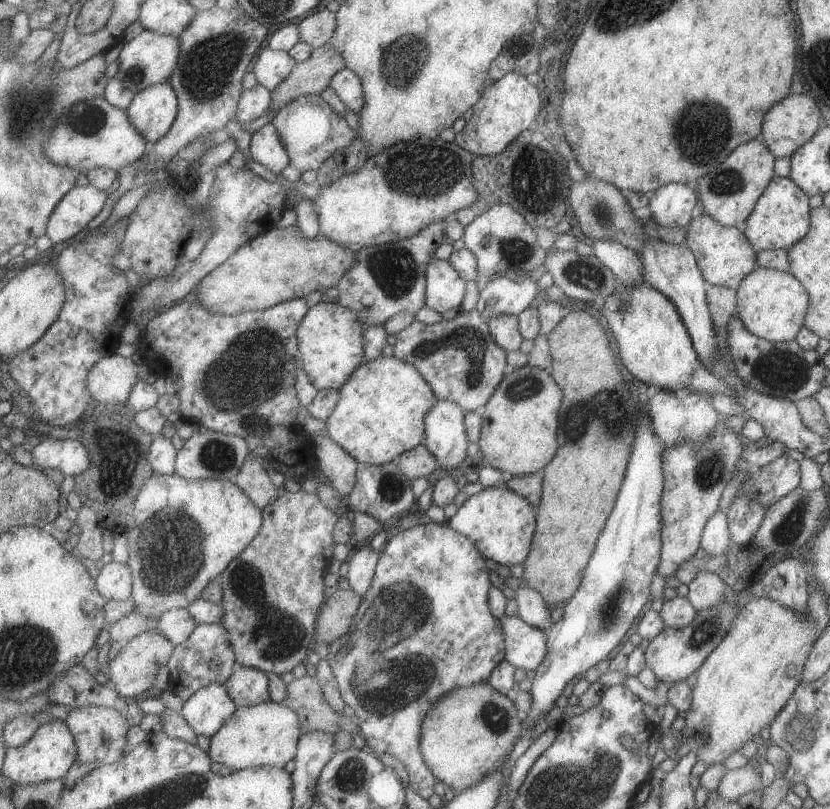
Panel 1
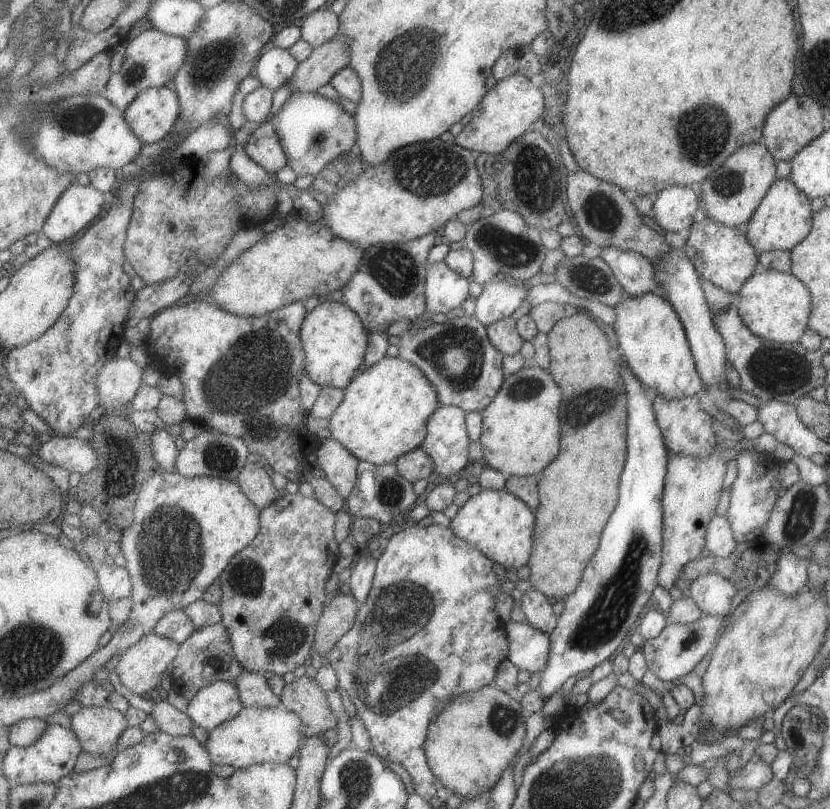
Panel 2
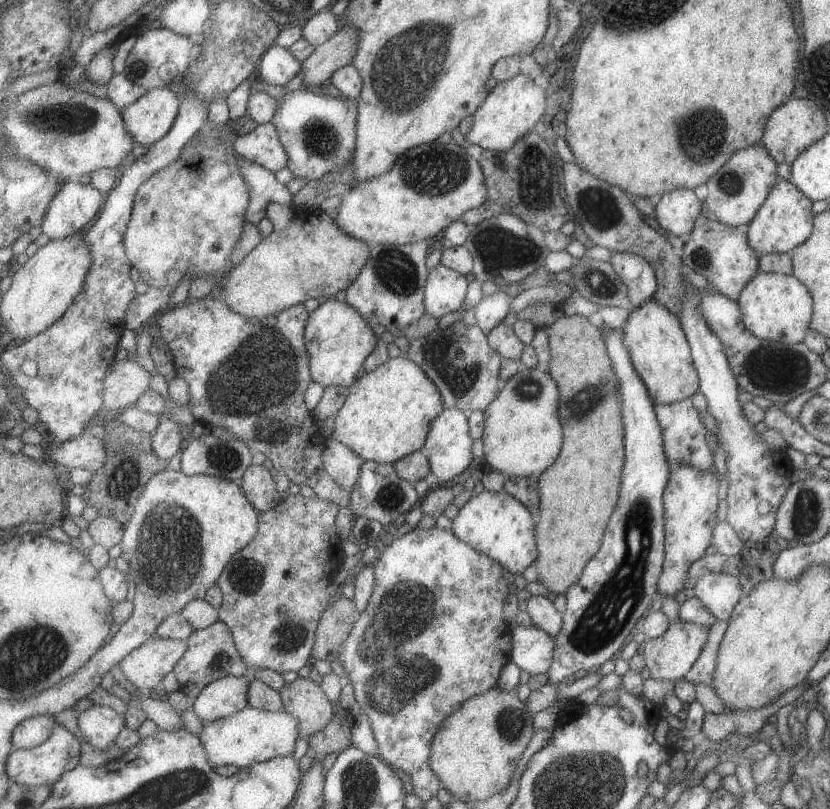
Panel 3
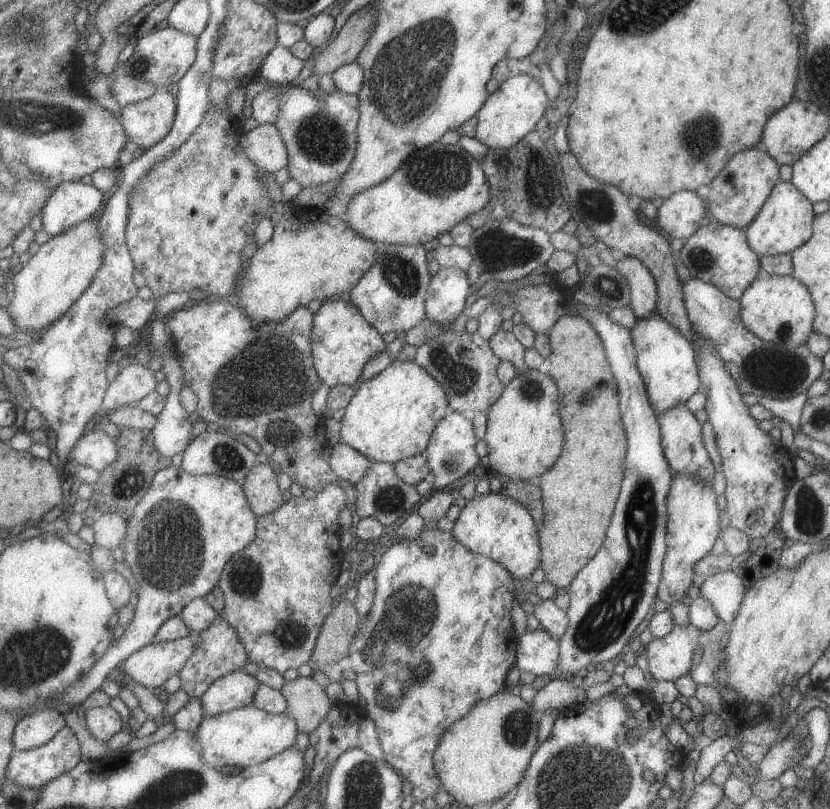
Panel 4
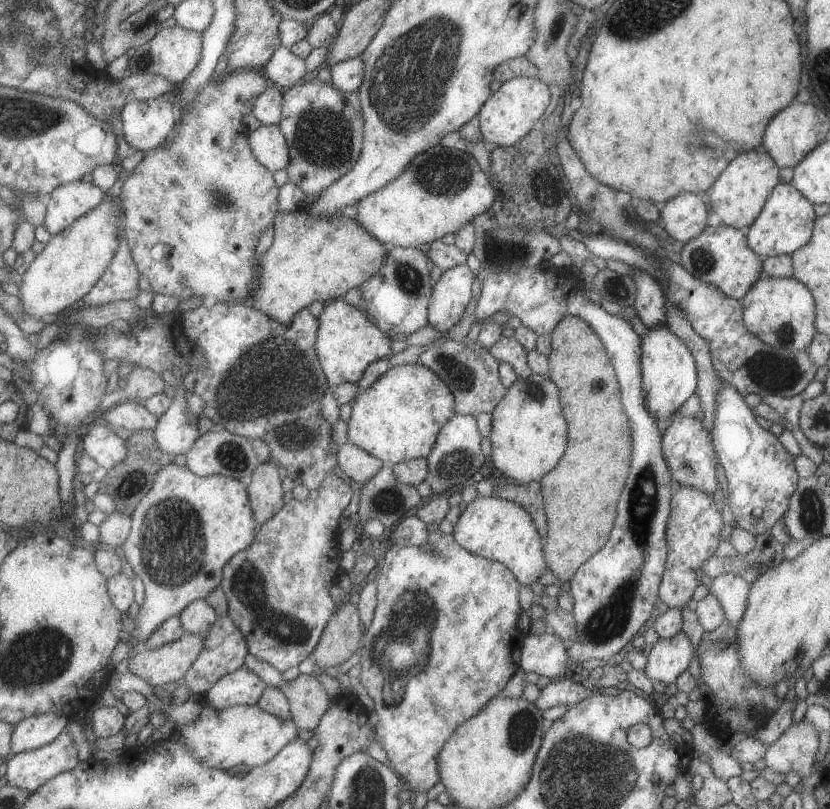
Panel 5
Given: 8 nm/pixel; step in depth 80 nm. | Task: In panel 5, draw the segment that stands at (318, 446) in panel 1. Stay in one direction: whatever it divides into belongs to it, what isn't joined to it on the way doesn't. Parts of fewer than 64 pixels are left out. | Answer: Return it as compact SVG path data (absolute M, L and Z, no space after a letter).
M351 442L341 446L338 461L343 473L362 485L376 477L377 473L381 472L385 466L384 460L369 454L357 443Z

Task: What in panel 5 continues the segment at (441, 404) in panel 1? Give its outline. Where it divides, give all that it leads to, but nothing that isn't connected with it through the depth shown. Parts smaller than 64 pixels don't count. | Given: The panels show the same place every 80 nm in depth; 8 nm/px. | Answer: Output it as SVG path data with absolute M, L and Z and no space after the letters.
M457 413L441 429L440 438L432 454L428 456L430 473L427 478L432 490L436 494L443 494L457 484L467 484L471 476L475 476L487 462L487 456L481 450L483 435L480 431L478 418L473 415Z

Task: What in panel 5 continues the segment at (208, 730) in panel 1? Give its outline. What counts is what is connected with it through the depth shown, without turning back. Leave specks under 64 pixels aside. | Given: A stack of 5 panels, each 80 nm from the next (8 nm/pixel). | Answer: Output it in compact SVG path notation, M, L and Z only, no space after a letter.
M247 665L224 676L206 694L211 706L226 709L237 705L257 705L268 684Z

